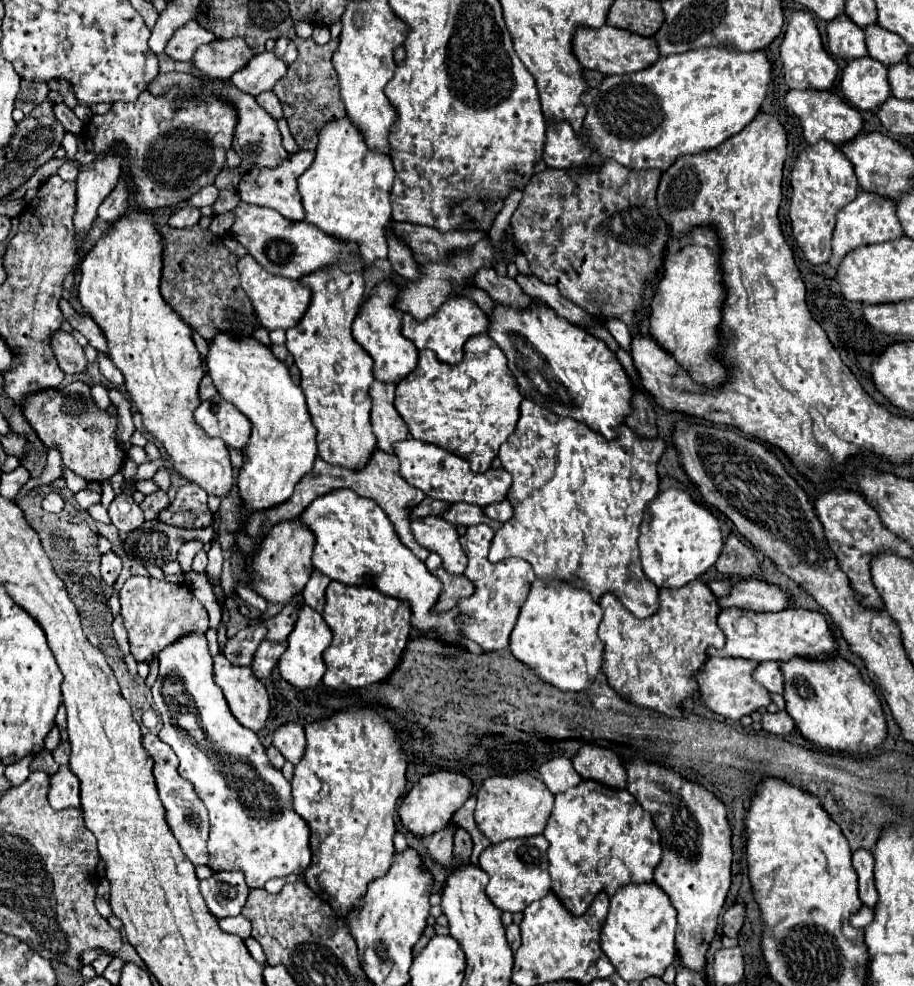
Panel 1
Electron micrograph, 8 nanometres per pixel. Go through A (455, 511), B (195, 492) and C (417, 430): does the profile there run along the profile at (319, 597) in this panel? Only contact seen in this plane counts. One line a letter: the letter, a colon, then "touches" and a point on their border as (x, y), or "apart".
A: apart
B: apart
C: apart

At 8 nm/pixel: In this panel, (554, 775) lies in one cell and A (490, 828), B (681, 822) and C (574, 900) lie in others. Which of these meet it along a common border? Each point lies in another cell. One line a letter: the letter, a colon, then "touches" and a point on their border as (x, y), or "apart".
A: touches (546, 786)
B: apart
C: touches (569, 788)

